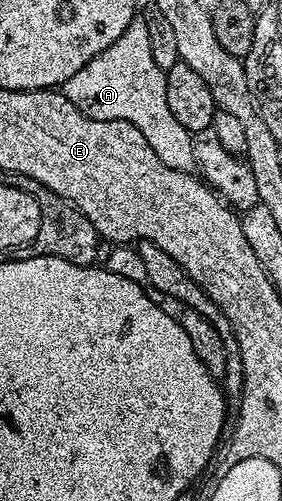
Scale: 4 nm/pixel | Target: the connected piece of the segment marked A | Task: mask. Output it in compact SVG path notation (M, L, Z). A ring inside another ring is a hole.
M135 20L115 40L115 44L99 52L71 80L67 80L63 93L79 112L91 116L95 120L127 120L127 124L135 124L147 144L167 164L167 168L176 170L198 169L197 157L193 151L193 134L179 120L175 120L171 107L167 104L167 80L165 71L161 70L151 54L151 39L148 35L148 21Z

